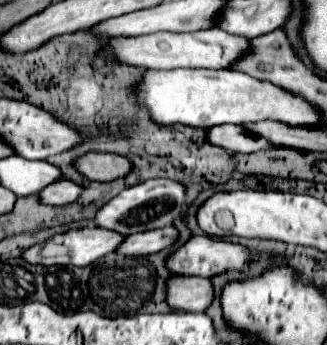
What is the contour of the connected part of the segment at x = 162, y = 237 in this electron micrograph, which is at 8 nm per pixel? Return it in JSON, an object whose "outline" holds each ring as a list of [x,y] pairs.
{"outline":[[[174,226],[130,234],[124,238],[124,242],[114,252],[122,254],[122,256],[144,256],[144,254],[160,252],[160,250],[168,248],[176,240],[176,236],[178,236],[178,232]]]}

